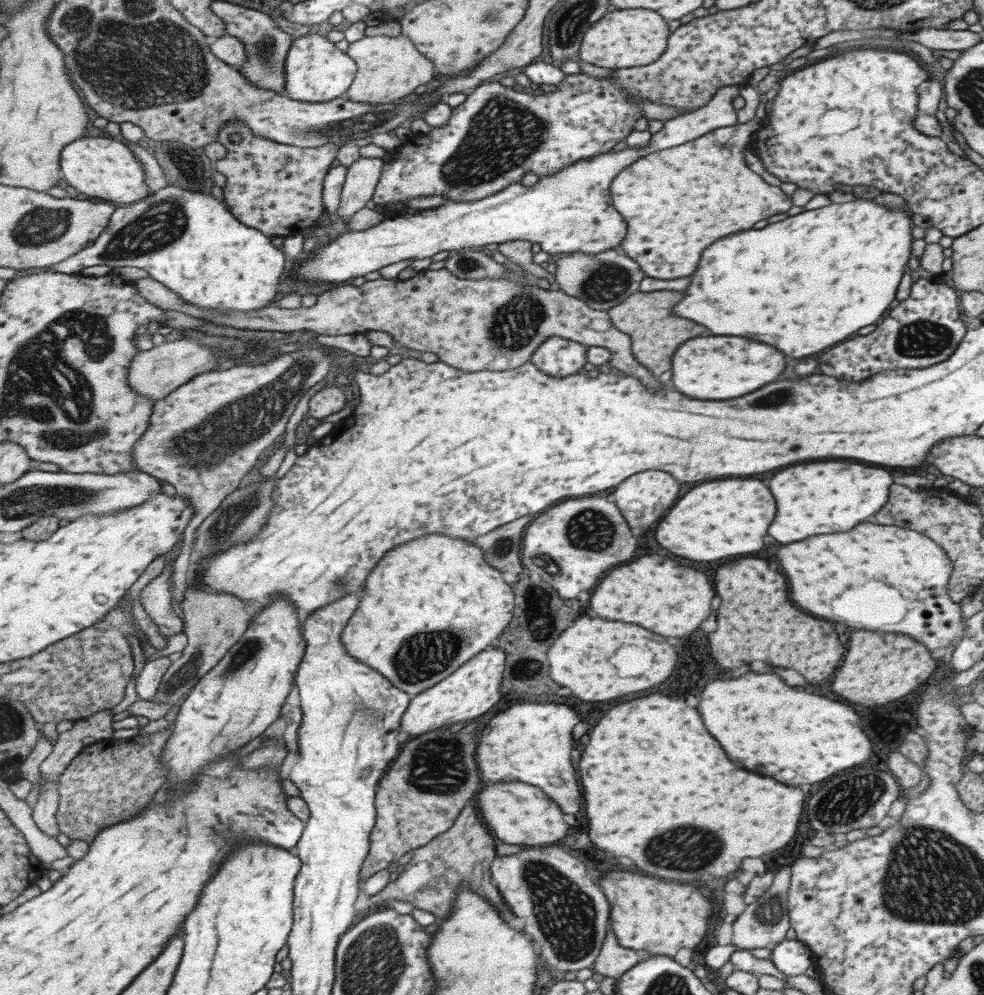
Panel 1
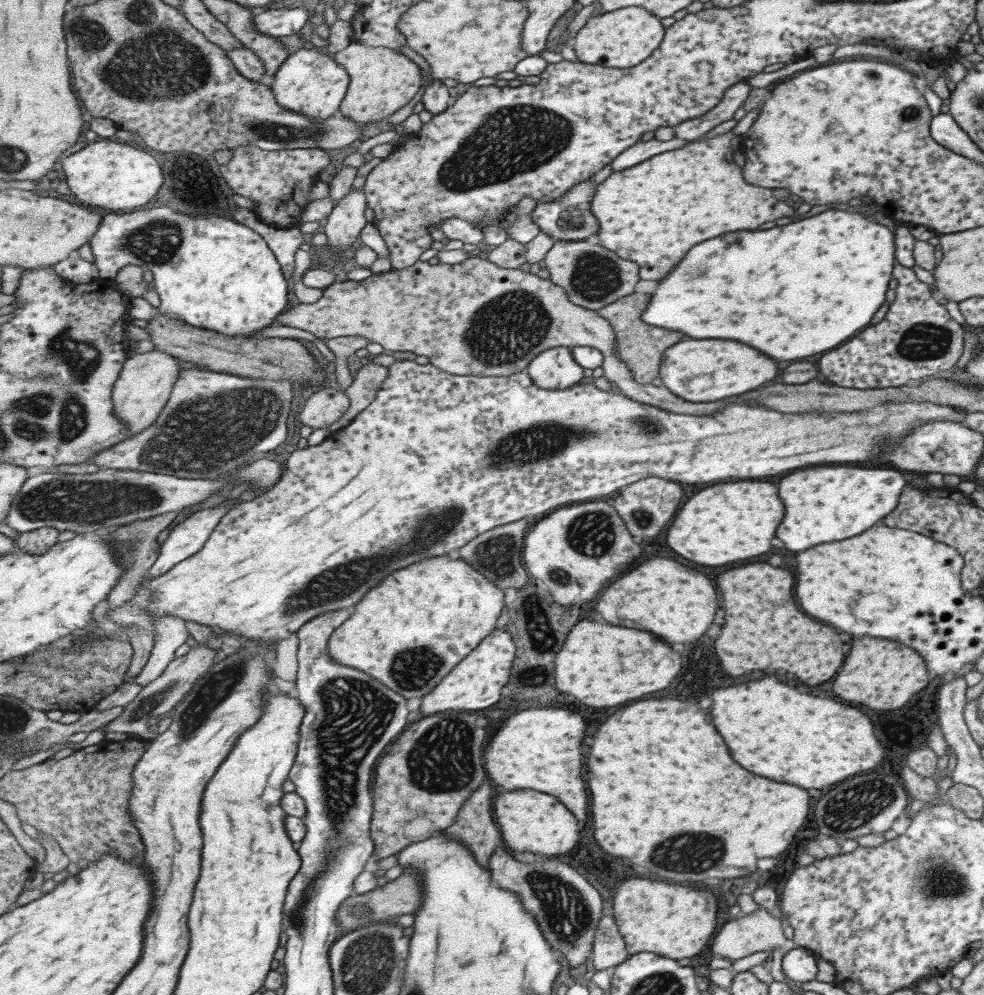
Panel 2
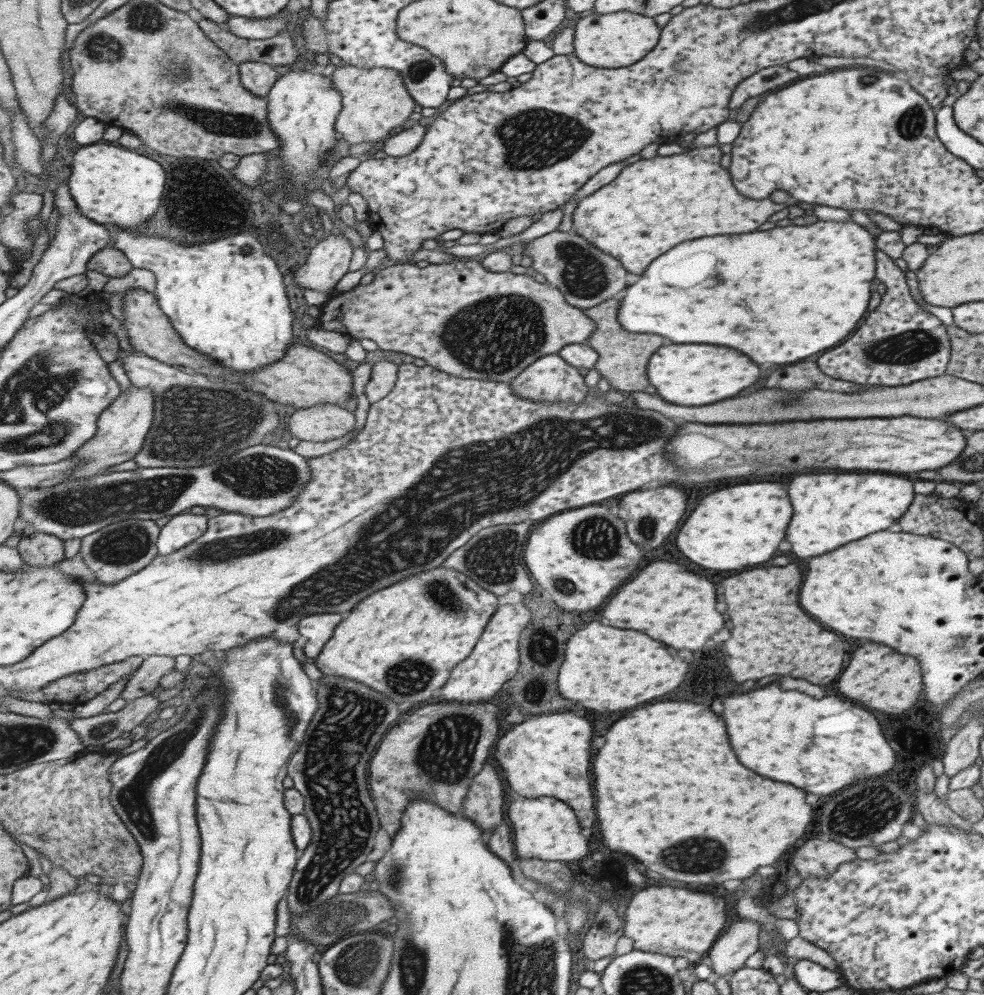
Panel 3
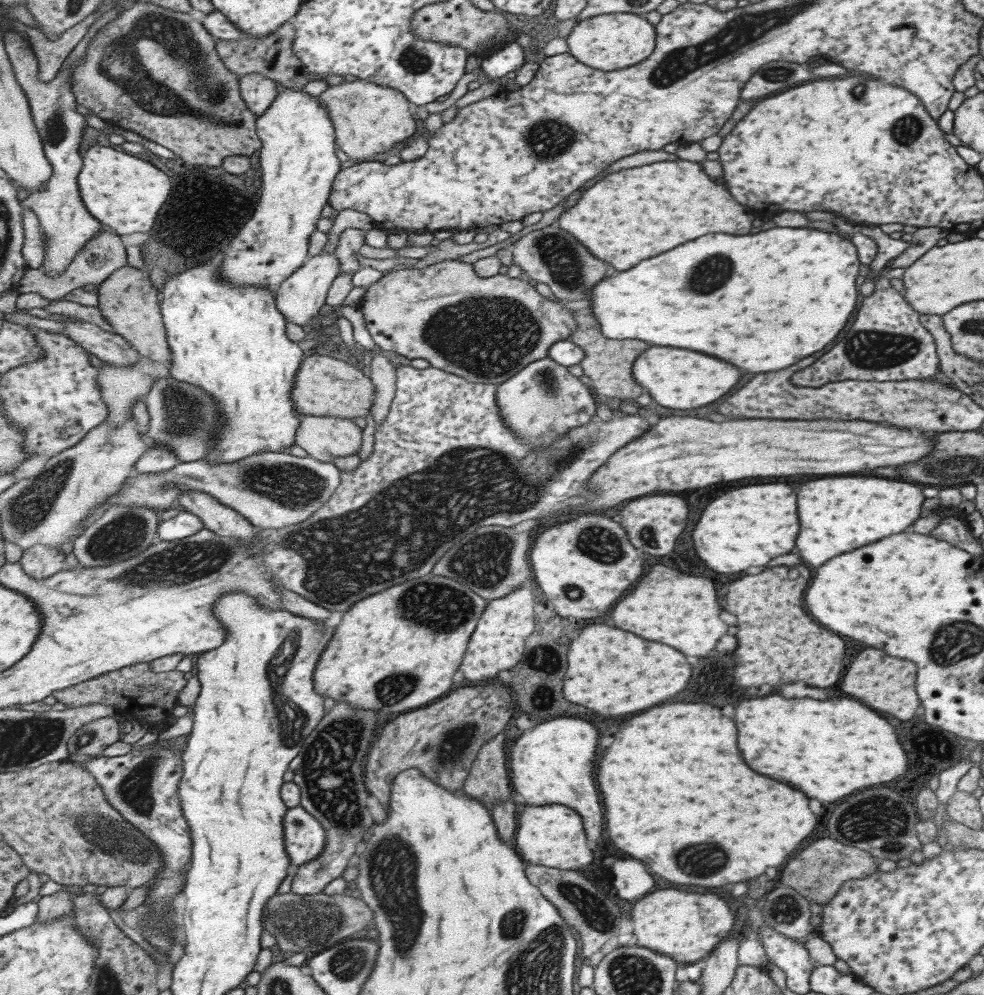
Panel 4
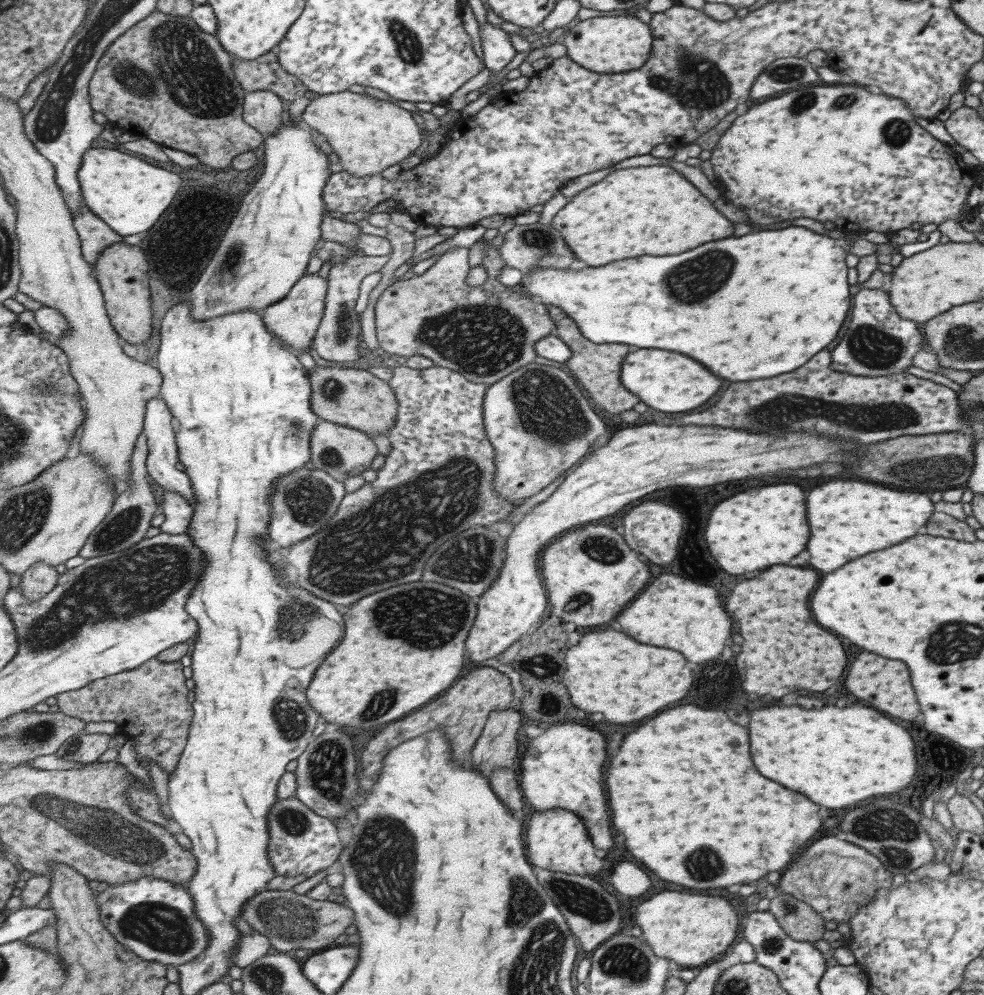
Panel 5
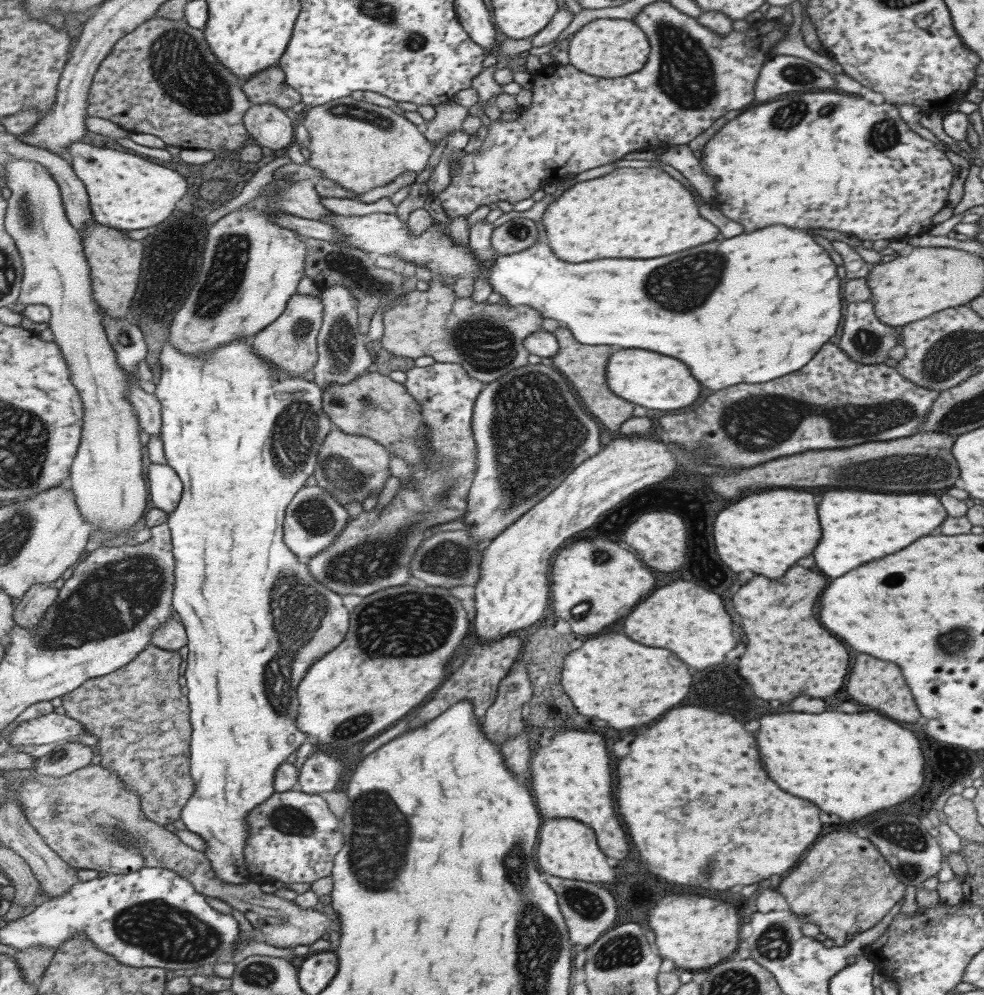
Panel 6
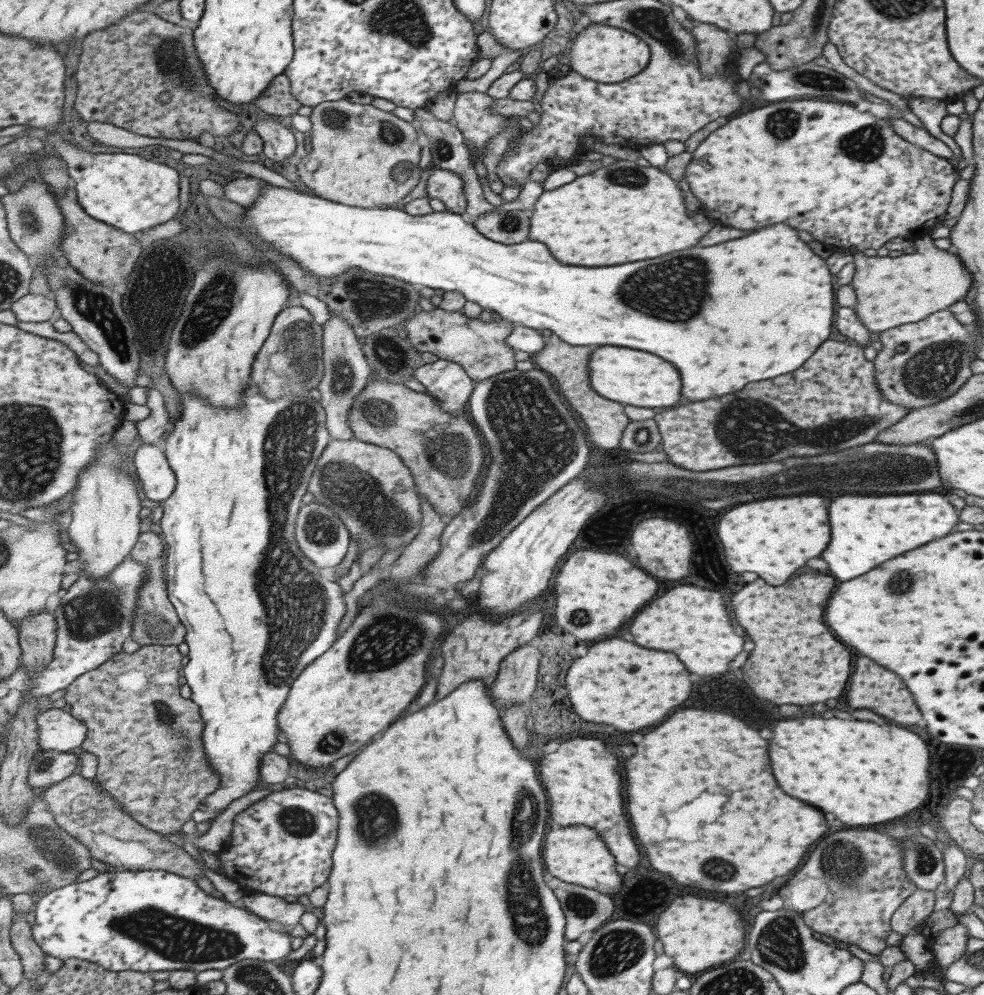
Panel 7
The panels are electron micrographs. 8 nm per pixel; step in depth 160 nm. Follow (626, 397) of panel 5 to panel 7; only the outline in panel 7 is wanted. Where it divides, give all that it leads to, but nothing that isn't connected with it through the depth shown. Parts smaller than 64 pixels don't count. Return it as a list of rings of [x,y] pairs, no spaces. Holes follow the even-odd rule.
[[[551,334],[544,339],[543,348],[533,354],[531,360],[537,368],[543,369],[543,372],[547,372],[555,379],[556,386],[563,393],[563,399],[567,400],[568,407],[575,412],[576,418],[582,420],[588,442],[592,442],[593,446],[605,450],[617,449],[622,430],[629,424],[630,420],[623,413],[623,404],[603,400],[593,388],[589,388],[589,360],[587,360],[590,358],[589,354],[593,354],[591,345],[571,346]]]

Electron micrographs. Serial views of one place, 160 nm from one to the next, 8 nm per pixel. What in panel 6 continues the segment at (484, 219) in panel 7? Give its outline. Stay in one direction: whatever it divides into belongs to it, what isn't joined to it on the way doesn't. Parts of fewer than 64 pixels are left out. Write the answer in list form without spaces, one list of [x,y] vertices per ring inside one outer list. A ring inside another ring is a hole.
[[[515,217],[495,227],[492,245],[498,256],[511,256],[531,248],[537,240],[535,220]]]

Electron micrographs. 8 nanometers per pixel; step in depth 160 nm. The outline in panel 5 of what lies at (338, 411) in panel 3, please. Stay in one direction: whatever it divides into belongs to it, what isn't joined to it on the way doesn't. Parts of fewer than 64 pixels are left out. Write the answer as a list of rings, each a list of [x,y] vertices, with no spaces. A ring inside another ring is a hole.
[[[321,420],[315,427],[311,439],[311,448],[312,464],[341,482],[347,482],[349,476],[359,476],[365,470],[369,470],[373,460],[377,458],[377,452],[380,452],[375,439],[366,432],[325,420]]]

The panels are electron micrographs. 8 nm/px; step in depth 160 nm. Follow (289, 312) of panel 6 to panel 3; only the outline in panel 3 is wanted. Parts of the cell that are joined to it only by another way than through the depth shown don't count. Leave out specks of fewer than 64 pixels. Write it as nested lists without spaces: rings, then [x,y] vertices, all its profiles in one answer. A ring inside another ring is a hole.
[[[330,234],[312,248],[305,264],[294,273],[295,284],[298,284],[302,290],[310,288],[317,292],[330,292],[336,288],[337,282],[349,272],[354,249],[350,238],[344,235],[341,237],[341,235]]]

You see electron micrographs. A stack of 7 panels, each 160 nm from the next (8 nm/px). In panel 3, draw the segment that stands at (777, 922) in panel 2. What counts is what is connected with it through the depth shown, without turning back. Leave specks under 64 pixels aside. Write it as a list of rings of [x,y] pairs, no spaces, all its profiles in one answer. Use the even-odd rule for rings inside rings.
[[[754,919],[740,920],[718,936],[705,954],[712,972],[723,977],[743,967],[747,957],[758,949],[759,925]]]

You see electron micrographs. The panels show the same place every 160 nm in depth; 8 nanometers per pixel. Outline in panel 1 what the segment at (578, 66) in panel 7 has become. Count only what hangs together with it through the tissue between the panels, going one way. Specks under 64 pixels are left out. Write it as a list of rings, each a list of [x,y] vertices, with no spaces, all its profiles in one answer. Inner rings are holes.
[[[615,9],[606,12],[584,32],[579,45],[579,61],[612,71],[643,66],[658,58],[668,36],[667,22],[659,13],[647,9]]]

